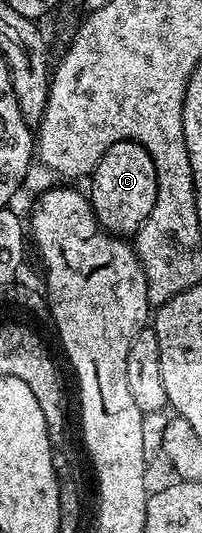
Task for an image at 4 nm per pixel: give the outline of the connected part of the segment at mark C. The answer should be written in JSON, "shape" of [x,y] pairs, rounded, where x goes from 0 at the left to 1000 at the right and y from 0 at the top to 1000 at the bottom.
{"shape":[[[594,261],[510,287],[500,300],[455,315],[441,340],[431,364],[480,420],[545,441],[653,443],[767,385],[767,302],[748,302],[748,287],[728,287],[708,272],[658,268],[644,261]]]}

